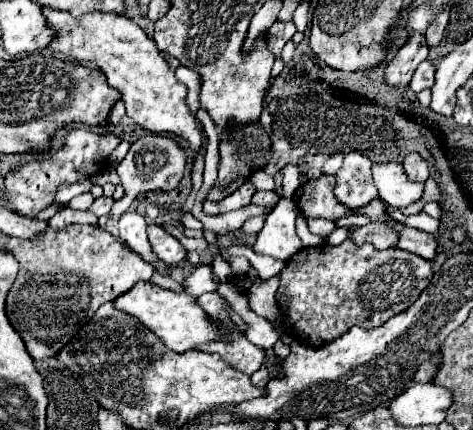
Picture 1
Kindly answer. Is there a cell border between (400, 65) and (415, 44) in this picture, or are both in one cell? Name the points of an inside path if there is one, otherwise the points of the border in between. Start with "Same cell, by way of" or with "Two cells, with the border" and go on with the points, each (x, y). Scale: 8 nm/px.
Same cell, by way of (407, 55)

